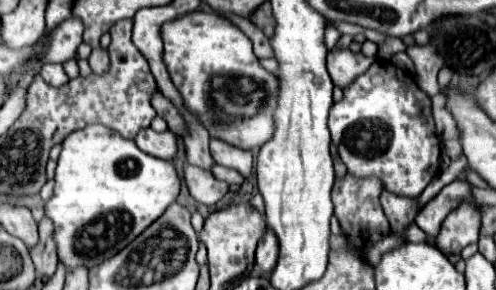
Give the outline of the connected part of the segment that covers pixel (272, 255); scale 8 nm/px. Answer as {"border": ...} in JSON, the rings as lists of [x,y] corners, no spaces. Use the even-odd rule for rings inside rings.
{"border":[[[268,230],[256,248],[256,266],[260,268],[262,274],[268,274],[274,270],[276,260],[278,260],[278,240],[274,232]]]}

